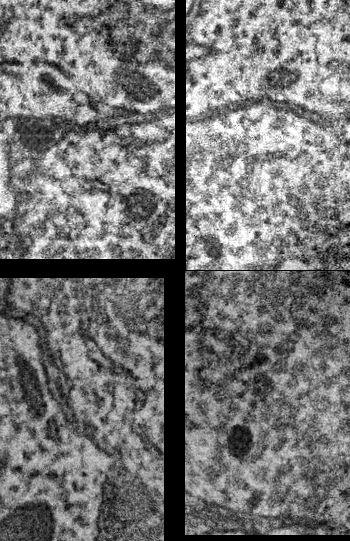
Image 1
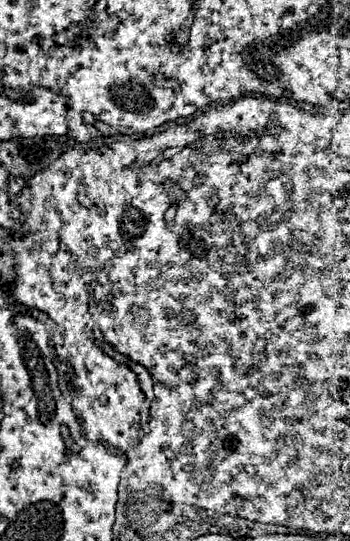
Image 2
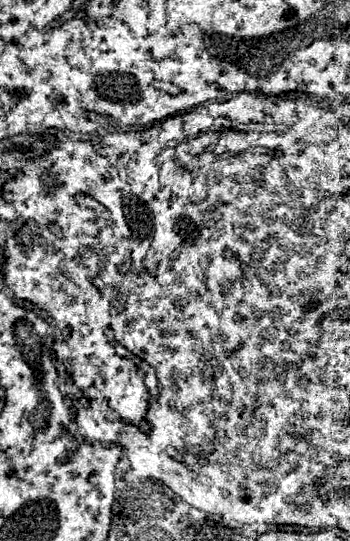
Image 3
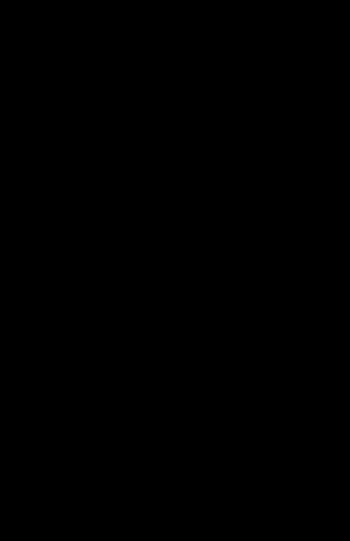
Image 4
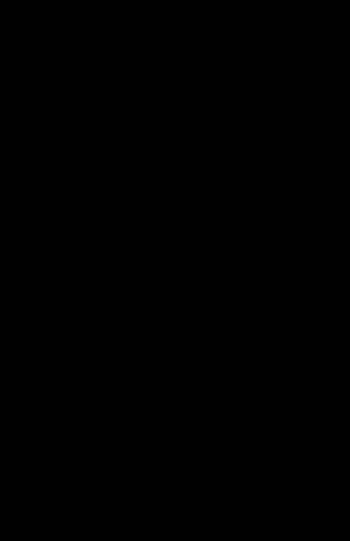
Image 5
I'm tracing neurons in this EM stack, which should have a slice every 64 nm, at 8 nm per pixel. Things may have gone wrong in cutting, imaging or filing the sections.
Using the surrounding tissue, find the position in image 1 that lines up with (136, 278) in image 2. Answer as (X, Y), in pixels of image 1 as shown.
(132, 282)

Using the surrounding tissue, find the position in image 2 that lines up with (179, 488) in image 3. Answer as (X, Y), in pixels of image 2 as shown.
(175, 490)

